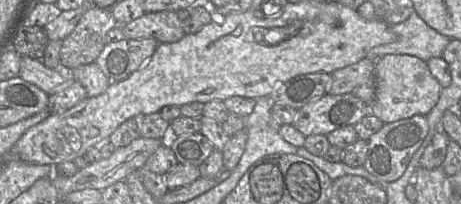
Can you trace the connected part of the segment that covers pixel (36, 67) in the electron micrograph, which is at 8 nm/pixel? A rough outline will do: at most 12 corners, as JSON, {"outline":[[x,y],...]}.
{"outline":[[22,56],[19,77],[48,95],[76,81],[63,69]]}

